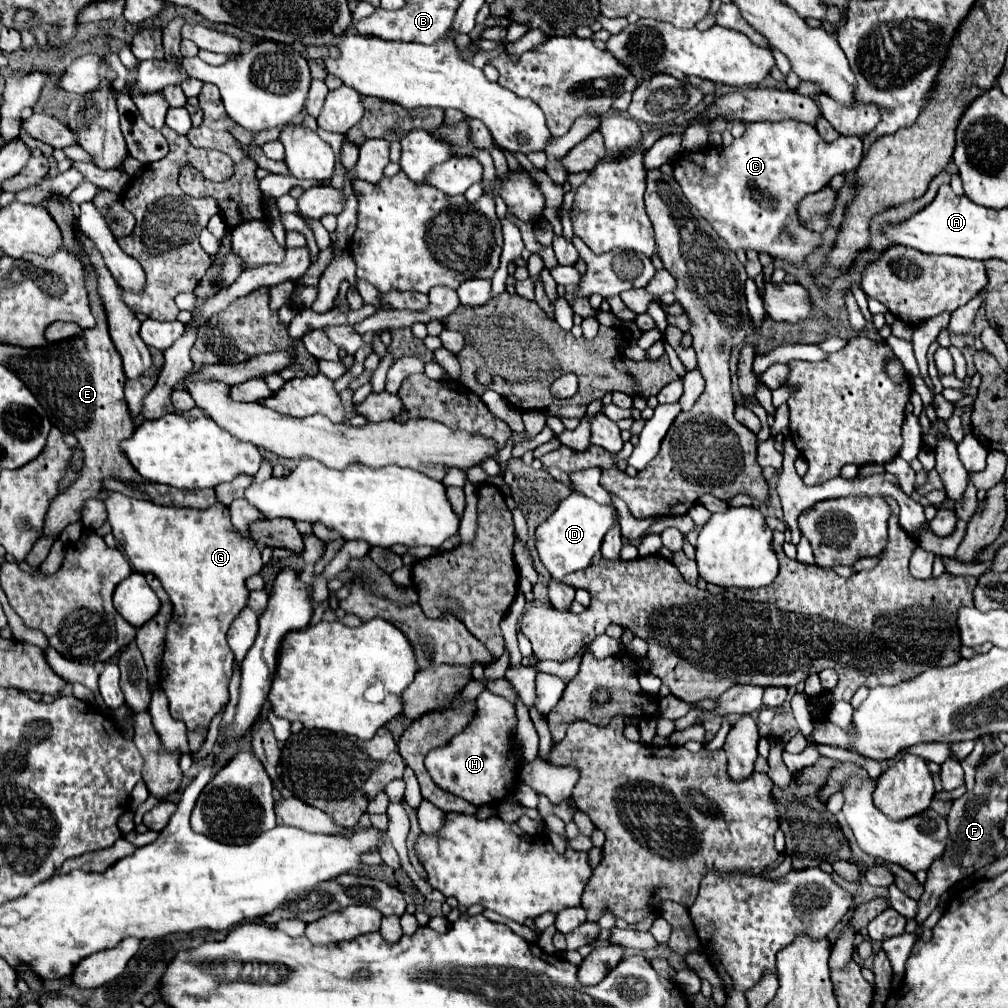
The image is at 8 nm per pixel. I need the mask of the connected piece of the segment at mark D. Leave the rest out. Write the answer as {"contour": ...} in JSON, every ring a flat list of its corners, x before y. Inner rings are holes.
{"contour":[[572,492,560,502,556,512,548,516,540,528,536,528,536,550,542,564,552,578,564,578,566,574,584,570,590,566,592,556,600,550,606,532,618,522,618,510,614,504,598,504,596,500]]}

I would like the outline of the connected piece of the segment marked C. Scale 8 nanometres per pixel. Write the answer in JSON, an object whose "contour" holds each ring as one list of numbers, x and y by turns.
{"contour":[[796,120,782,122,750,122,742,138,730,146,714,146,702,152,682,154,674,160,674,178,688,196,688,202,700,212,700,216,718,232,732,252,756,250,766,252,774,260,804,268,808,256,820,248,822,236,808,230,798,216,798,204,804,196,820,190,832,176,858,168,862,160,862,140,858,136,840,136,836,142,824,142,812,124,800,124]]}

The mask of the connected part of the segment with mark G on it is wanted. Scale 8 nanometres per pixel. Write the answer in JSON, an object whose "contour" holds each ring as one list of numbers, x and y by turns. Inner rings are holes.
{"contour":[[110,490,104,504,108,510,112,534,126,552,132,568,140,574,154,574,162,582,174,606,160,666,160,686,168,696,170,714,176,720,184,720,190,730,194,730,196,726,208,726,214,714,228,702,228,682,232,676,234,654,226,644,226,632,234,618,246,606,246,578,262,570,260,550,234,530,228,508,220,502,208,510,166,508]]}

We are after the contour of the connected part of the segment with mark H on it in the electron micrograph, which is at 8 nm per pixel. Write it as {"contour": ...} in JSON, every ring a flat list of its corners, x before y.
{"contour":[[484,690,476,698,476,706,474,720,470,720,470,724,446,746,430,750,424,766,442,790,460,796,474,806,484,806,500,802,508,794,512,780,518,778,520,762,514,748,514,730,518,726,518,718,512,702,508,702,504,696,492,694,490,690]]}

